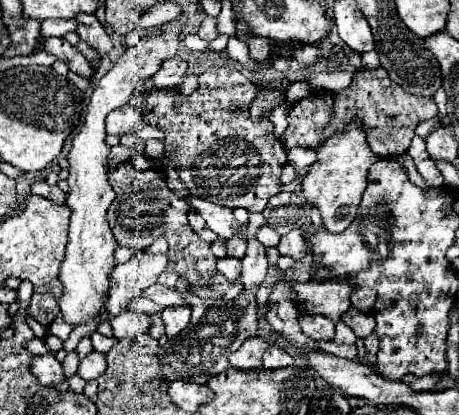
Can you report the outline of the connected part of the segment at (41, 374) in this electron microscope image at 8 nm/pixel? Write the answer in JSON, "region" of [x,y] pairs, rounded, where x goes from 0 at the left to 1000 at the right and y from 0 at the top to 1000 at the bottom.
{"region":[[[111,855],[72,860],[63,889],[68,889],[72,908],[76,908],[89,928],[115,928],[120,918],[129,918],[129,908],[142,908],[133,875],[129,875],[120,860],[111,860]]]}

